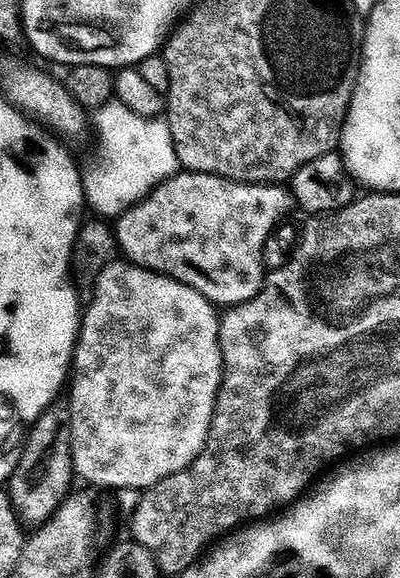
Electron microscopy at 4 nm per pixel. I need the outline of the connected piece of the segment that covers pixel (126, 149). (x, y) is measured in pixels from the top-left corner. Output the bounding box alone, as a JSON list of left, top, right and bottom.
[84,99,179,219]

